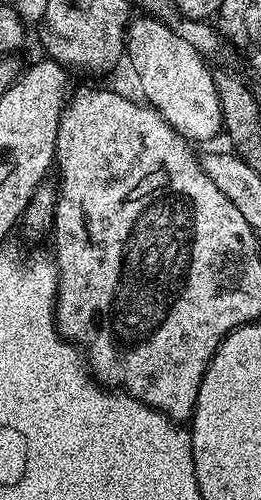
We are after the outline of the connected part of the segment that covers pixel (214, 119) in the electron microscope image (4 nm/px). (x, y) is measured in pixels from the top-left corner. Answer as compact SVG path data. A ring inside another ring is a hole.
M139 17L129 23L124 50L138 77L138 86L143 94L141 97L158 111L173 130L187 140L206 142L217 134L221 135L224 130L222 105L214 83L215 71L197 54L195 48L176 36L160 20Z

